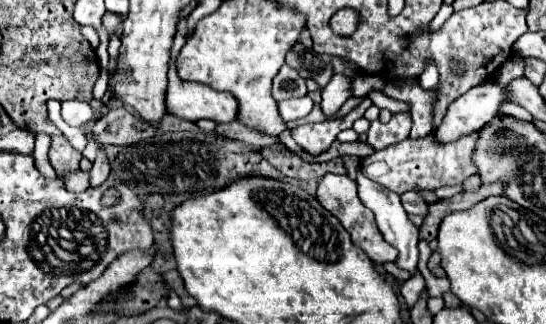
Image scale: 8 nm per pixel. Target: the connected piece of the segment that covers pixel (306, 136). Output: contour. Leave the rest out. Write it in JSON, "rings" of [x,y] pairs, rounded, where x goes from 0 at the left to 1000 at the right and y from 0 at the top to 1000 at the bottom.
{"rings":[[[672,302],[650,340],[643,340],[643,352],[636,352],[632,364],[599,370],[599,377],[584,377],[584,383],[551,383],[533,401],[533,420],[566,475],[588,475],[606,451],[606,438],[617,426],[617,414],[625,401],[639,401],[647,389],[647,377],[654,364],[661,364],[676,327],[679,327],[679,309]]]}

